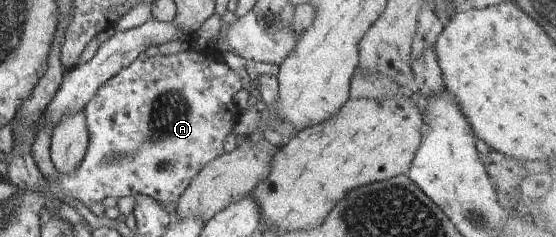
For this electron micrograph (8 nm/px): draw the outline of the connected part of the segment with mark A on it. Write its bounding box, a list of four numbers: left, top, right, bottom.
[43,50,241,207]

